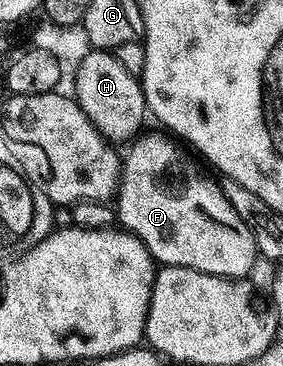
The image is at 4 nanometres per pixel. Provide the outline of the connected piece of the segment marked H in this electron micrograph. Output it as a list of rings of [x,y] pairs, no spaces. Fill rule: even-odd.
[[[92,49],[74,70],[74,77],[76,102],[105,141],[128,143],[141,132],[140,124],[143,123],[144,117],[146,118],[144,89],[140,86],[138,77],[122,67],[115,52]]]

